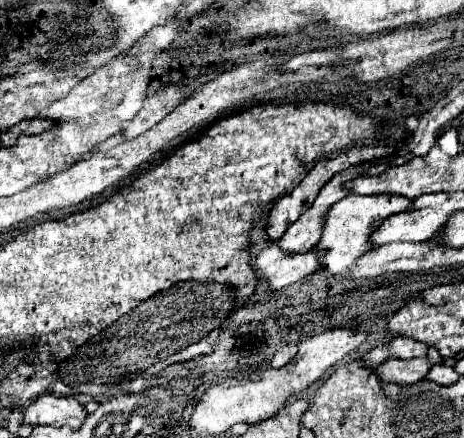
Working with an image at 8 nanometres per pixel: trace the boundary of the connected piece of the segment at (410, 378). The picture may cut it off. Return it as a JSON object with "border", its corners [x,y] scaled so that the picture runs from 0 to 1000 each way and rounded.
{"border":[[[920,815],[903,820],[838,820],[821,838],[813,838],[813,852],[821,870],[834,874],[894,874],[912,865],[929,847],[929,824]]]}

